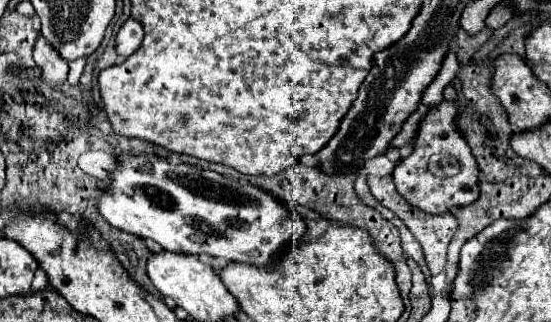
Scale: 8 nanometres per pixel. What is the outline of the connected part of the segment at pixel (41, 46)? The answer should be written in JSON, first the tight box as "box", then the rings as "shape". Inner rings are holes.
{"box":[34,34,68,88],"shape":[[[38,34],[38,42],[34,48],[34,60],[38,64],[38,68],[42,70],[40,78],[44,84],[58,88],[66,76],[68,76],[68,62],[60,60],[56,56],[56,50],[52,50],[52,46],[46,44],[46,40],[42,38],[42,34]]]}

